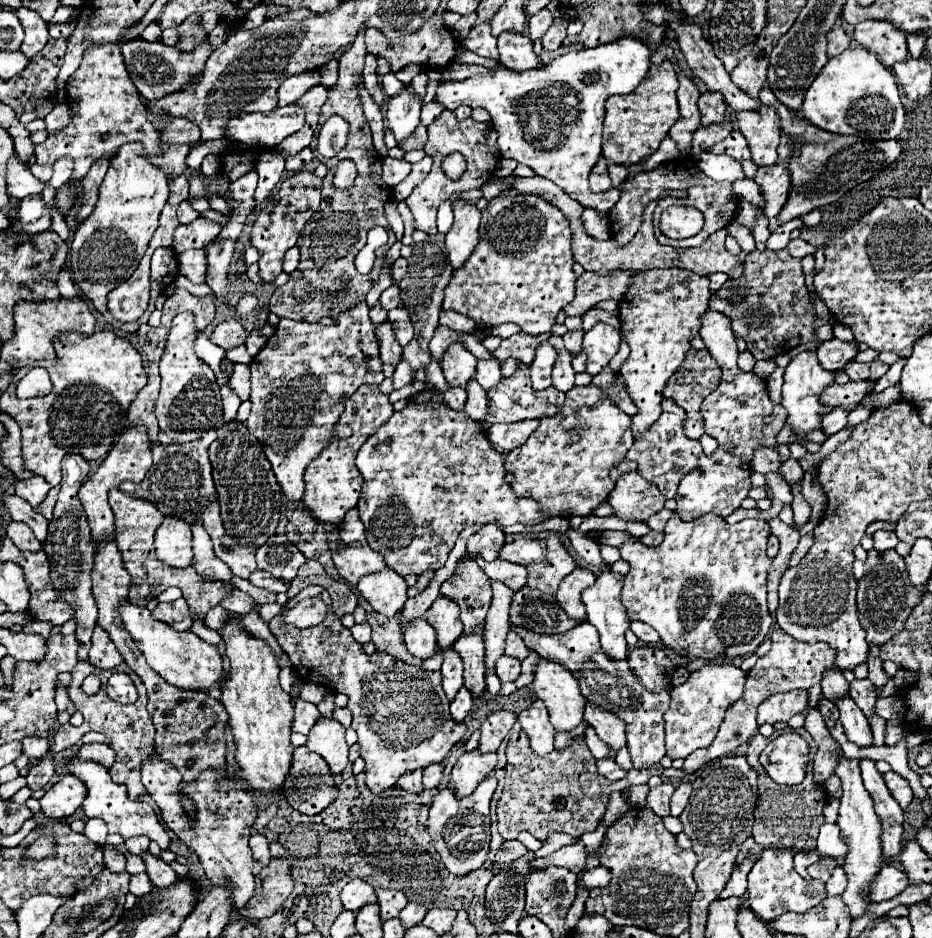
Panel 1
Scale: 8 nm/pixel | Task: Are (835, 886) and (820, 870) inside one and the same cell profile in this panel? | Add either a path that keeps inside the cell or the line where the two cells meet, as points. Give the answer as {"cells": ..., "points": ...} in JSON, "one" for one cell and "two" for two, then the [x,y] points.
{"cells":"two","points":[[826,884],[827,881],[831,878],[833,871],[840,864]]}

